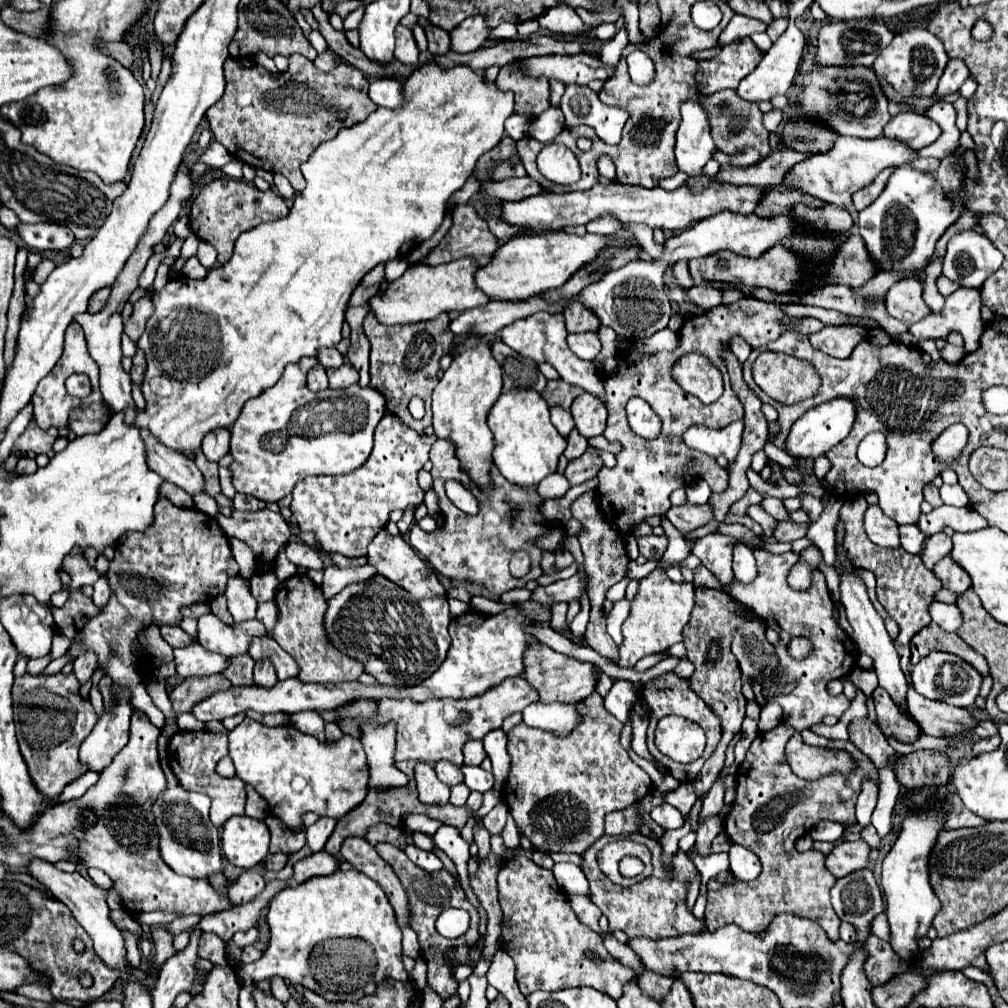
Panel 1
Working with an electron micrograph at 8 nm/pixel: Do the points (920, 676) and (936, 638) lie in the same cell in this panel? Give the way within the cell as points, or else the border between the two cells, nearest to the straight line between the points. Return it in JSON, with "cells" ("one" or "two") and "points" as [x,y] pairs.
{"cells":"two","points":[[911,666],[917,665],[921,659],[924,659],[933,651],[944,651],[962,657],[967,663],[973,665],[982,676]]}

